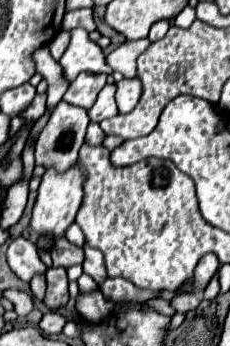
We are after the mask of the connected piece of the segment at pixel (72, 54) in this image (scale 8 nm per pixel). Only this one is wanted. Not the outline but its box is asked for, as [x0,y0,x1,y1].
[59,27,111,83]

